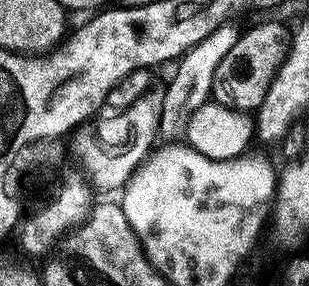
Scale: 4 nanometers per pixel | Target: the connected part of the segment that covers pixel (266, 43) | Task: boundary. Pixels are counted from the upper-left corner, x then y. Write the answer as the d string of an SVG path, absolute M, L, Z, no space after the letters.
M260 22L241 33L229 50L223 51L221 63L214 72L211 101L226 108L245 112L259 110L270 84L276 78L284 57L288 55L290 30L280 22Z

